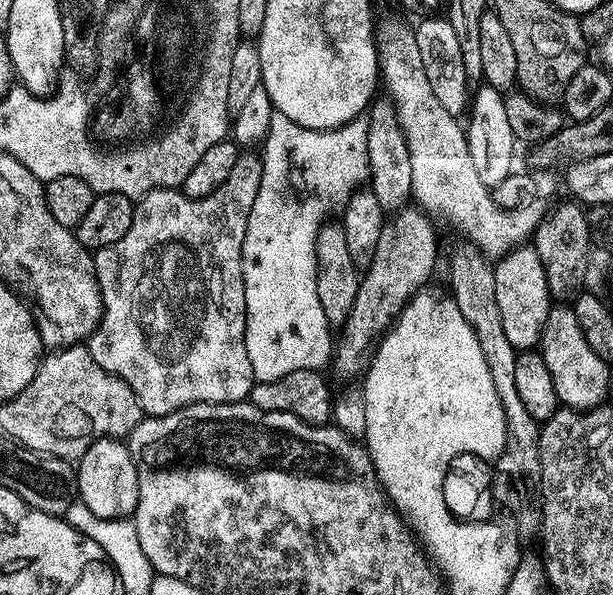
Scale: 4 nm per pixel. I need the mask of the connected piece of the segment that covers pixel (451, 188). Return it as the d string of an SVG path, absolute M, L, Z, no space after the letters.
M385 18L375 26L375 62L379 67L379 78L386 90L388 101L392 102L397 113L397 122L401 125L403 136L407 140L407 152L411 156L411 188L412 201L429 215L430 219L442 218L453 230L466 234L471 241L477 242L482 255L496 260L509 253L515 244L532 239L537 226L547 214L538 204L520 206L514 210L504 210L495 204L490 187L479 180L479 172L475 172L475 164L469 155L469 139L464 125L459 123L458 115L447 112L443 104L439 104L439 96L431 88L431 80L427 80L427 68L423 64L423 55L419 53L417 36L412 25L400 22L397 18Z

